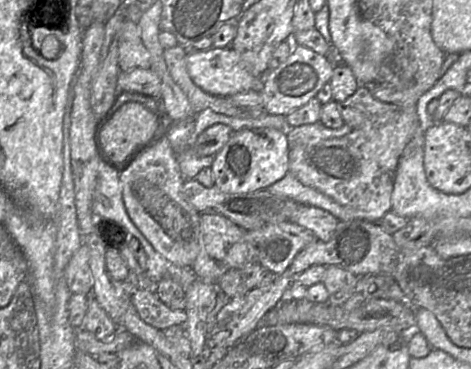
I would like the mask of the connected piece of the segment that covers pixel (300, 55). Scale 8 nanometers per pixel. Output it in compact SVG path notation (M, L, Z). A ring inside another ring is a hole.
M294 45L290 56L277 68L269 69L258 88L263 97L263 110L272 115L287 116L316 97L319 90L329 83L335 63L309 48Z

